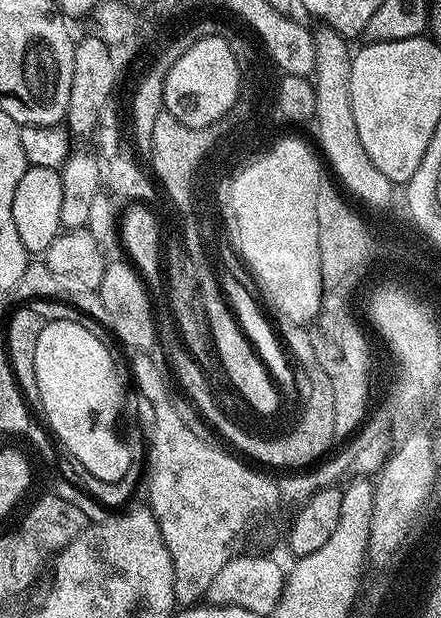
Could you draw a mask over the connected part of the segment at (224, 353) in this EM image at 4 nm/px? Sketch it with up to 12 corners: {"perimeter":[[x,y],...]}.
{"perimeter":[[199,278],[221,367],[244,406],[267,417],[279,389],[224,300]]}

